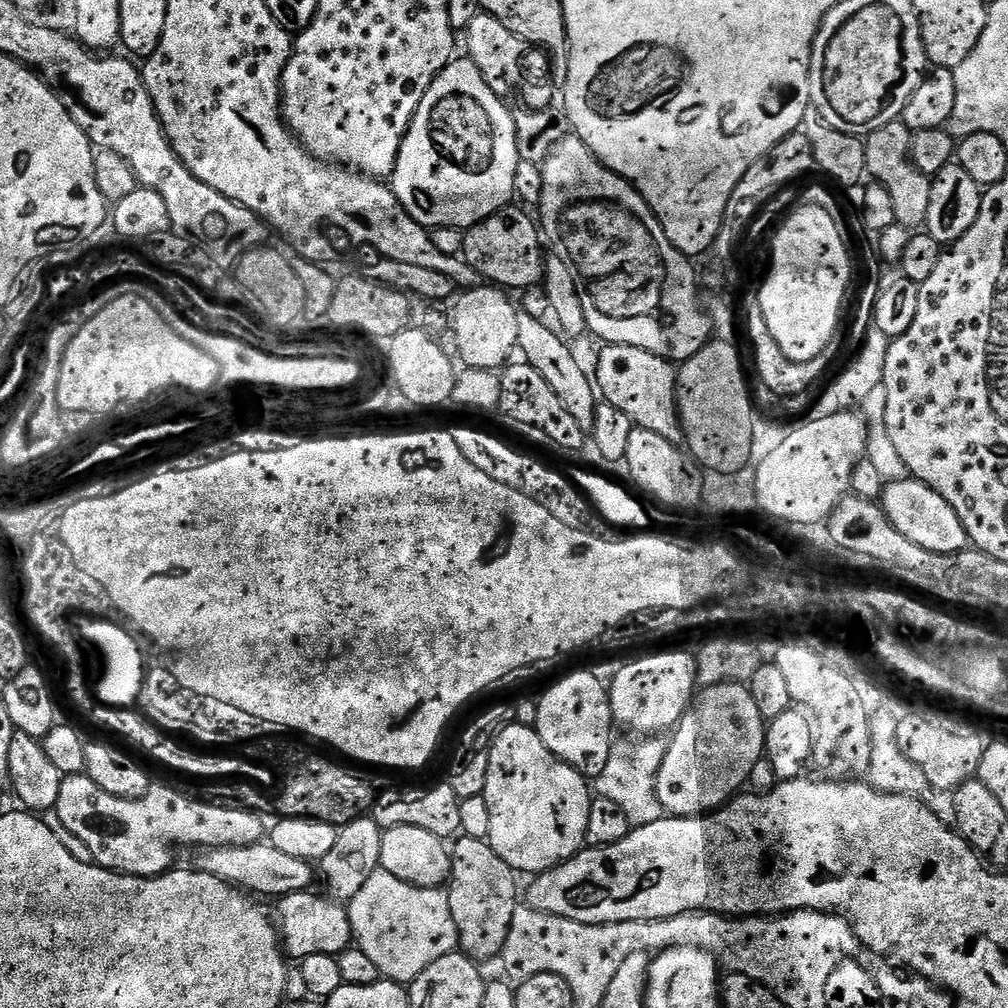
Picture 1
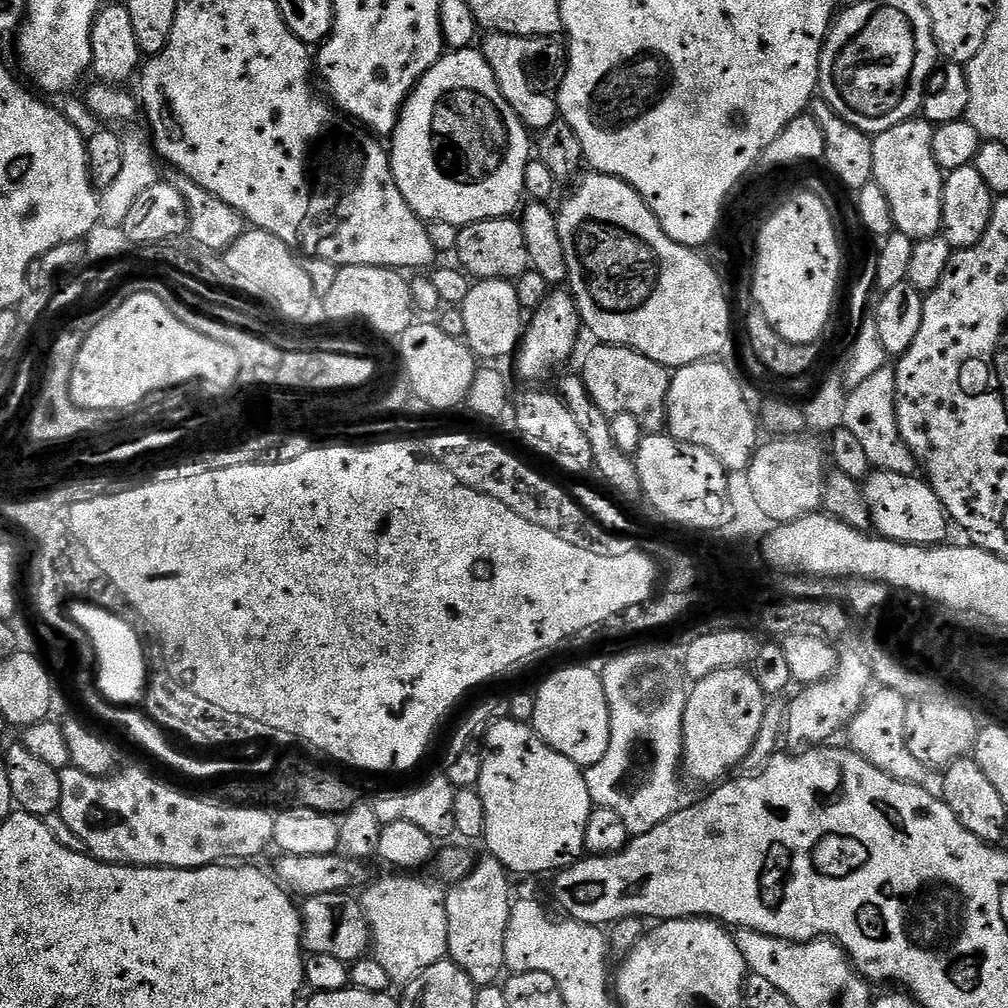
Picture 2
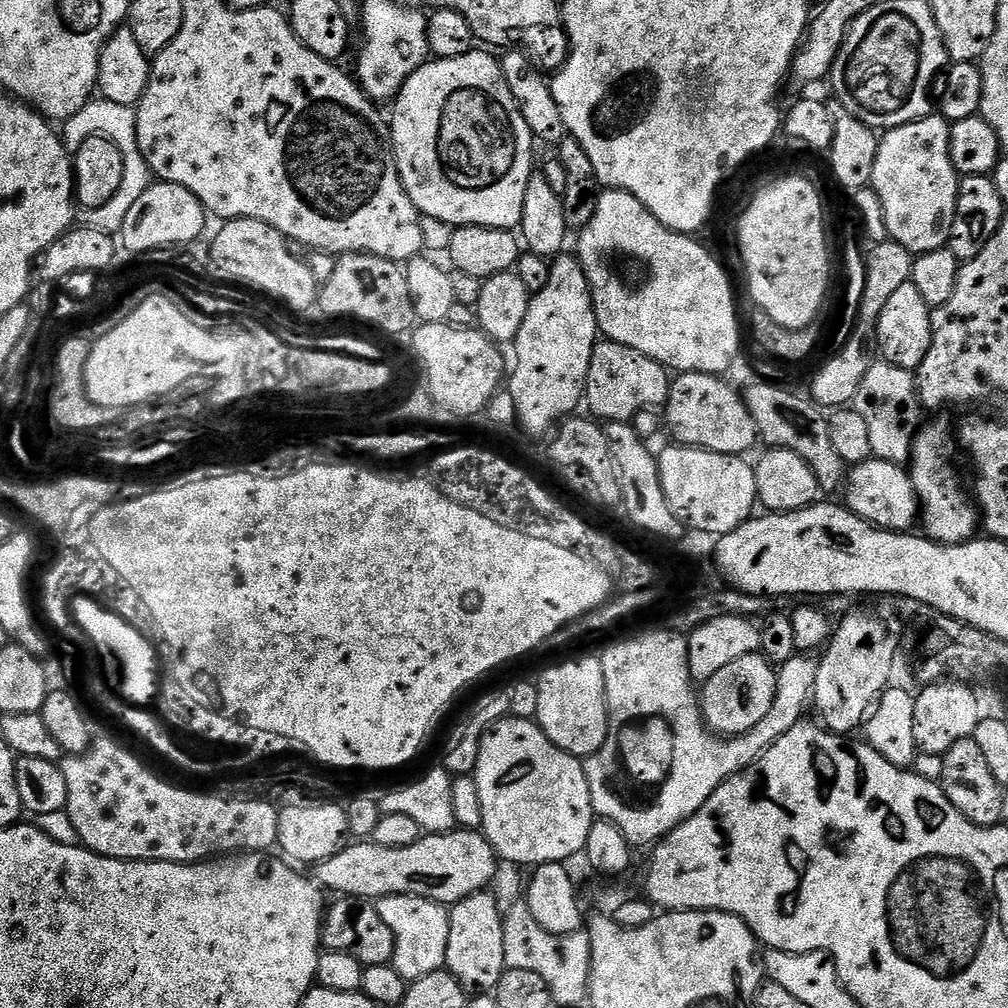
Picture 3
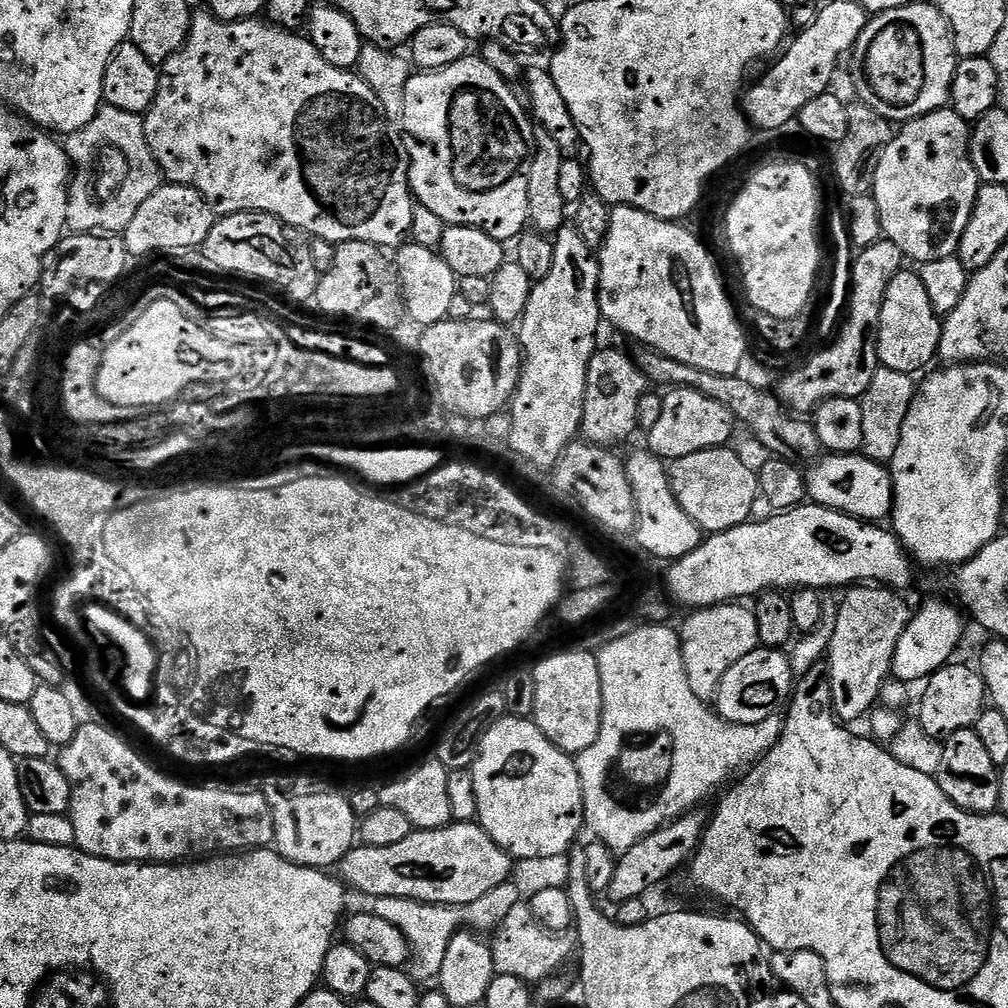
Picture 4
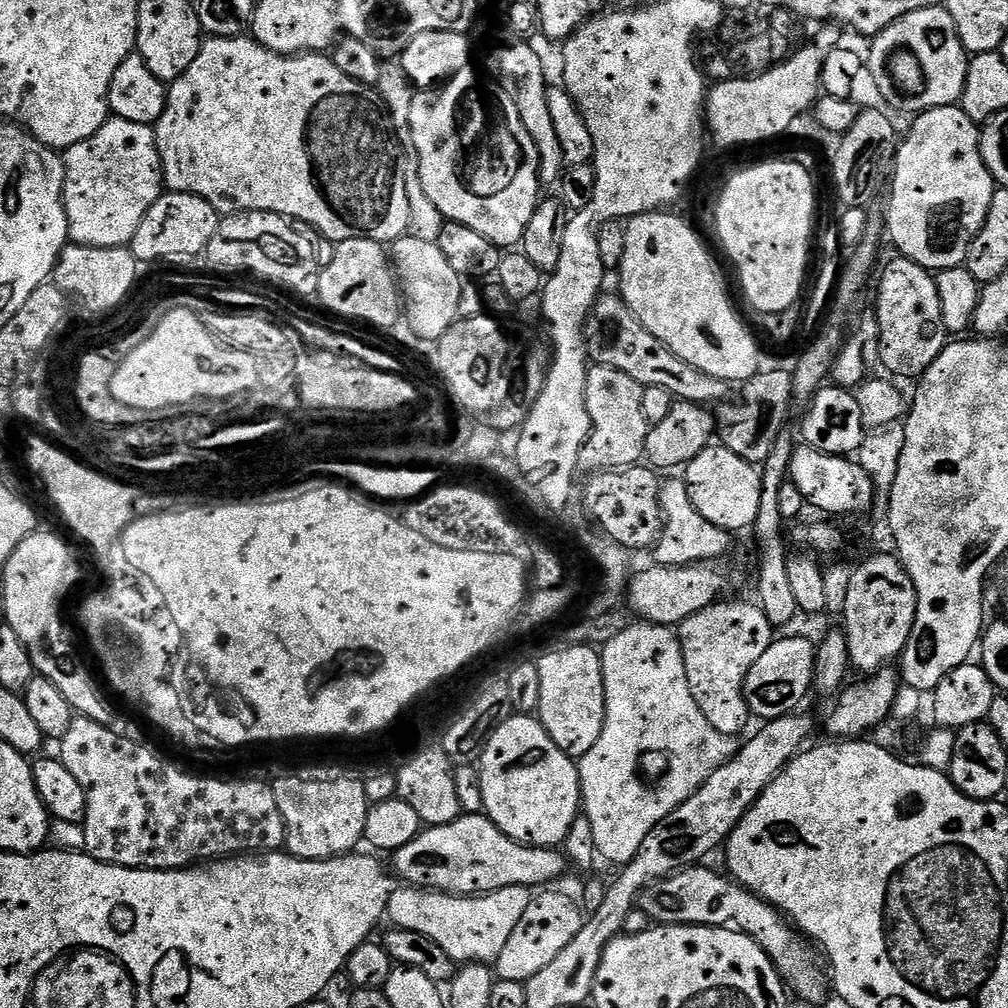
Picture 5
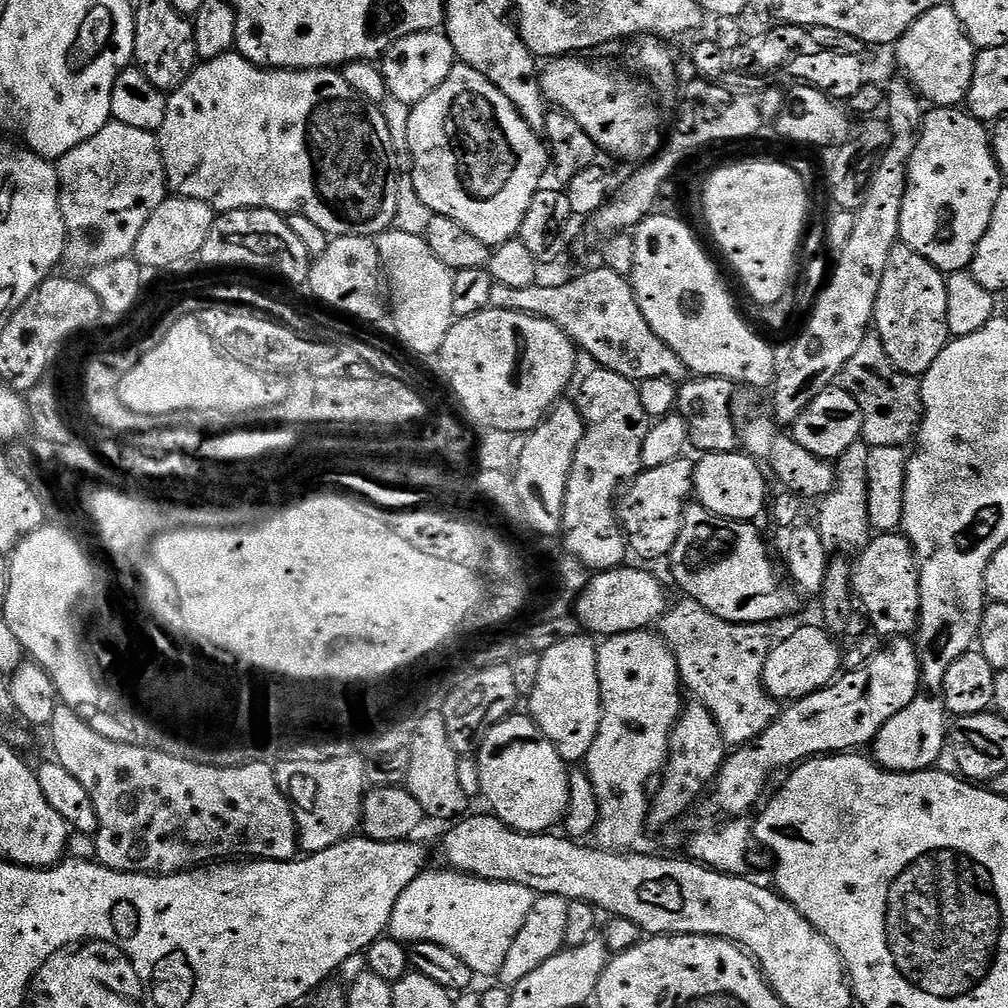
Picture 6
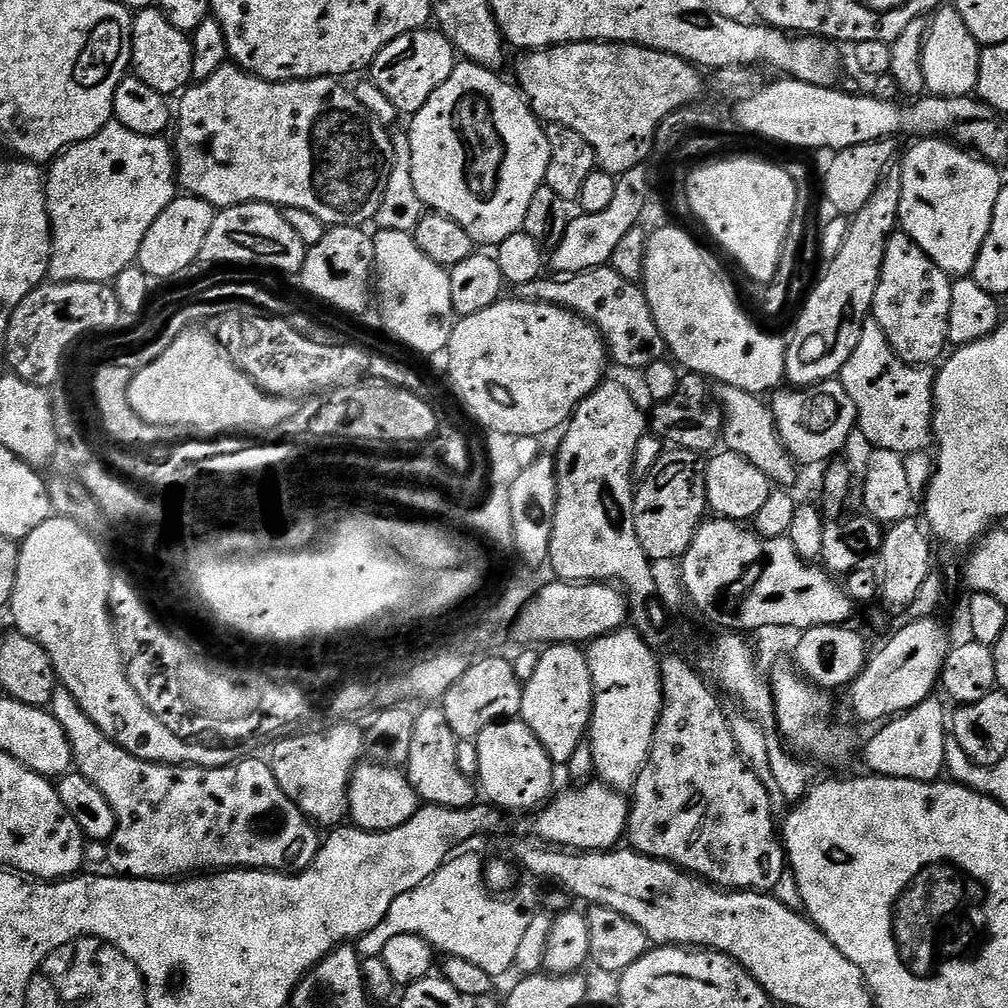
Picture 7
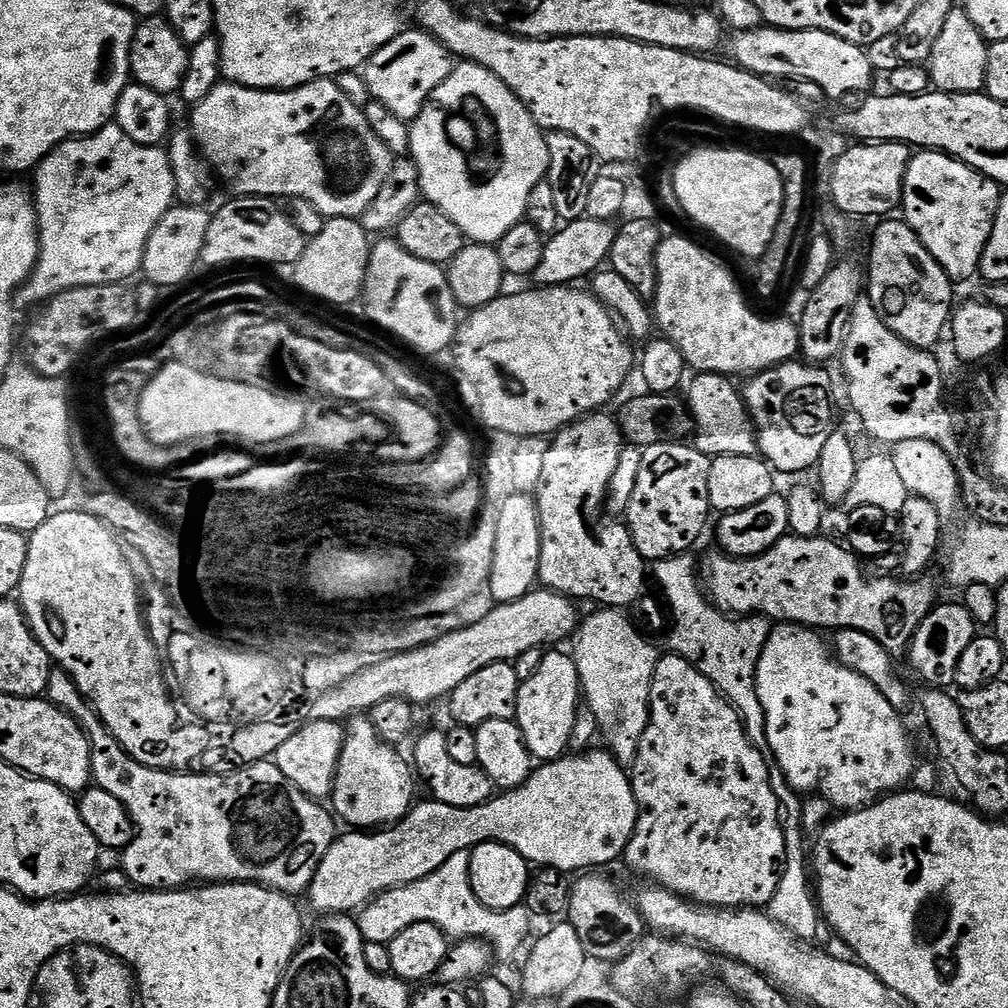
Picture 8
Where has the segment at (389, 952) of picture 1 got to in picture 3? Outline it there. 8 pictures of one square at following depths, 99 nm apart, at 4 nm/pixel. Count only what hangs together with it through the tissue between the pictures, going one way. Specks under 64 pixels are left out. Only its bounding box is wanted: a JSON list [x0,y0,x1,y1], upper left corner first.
[375,896,450,982]

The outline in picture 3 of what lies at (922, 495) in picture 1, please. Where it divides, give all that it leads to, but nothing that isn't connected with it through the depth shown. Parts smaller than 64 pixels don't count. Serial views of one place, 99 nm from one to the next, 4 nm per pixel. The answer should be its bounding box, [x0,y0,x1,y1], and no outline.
[842,458,918,532]

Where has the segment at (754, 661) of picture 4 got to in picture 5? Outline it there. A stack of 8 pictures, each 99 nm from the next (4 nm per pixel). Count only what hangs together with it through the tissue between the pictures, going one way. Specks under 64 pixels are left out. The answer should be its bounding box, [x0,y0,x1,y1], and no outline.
[744,637,817,721]

